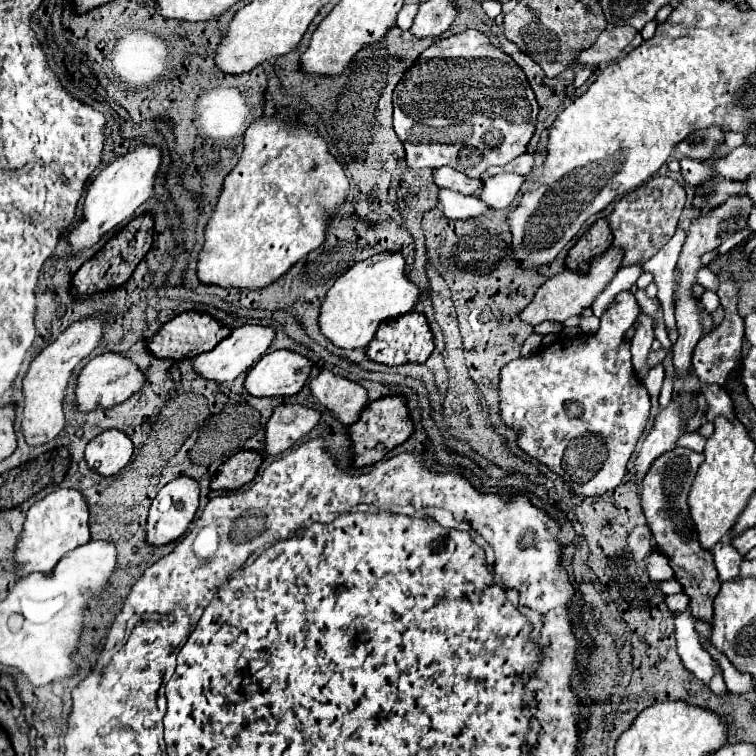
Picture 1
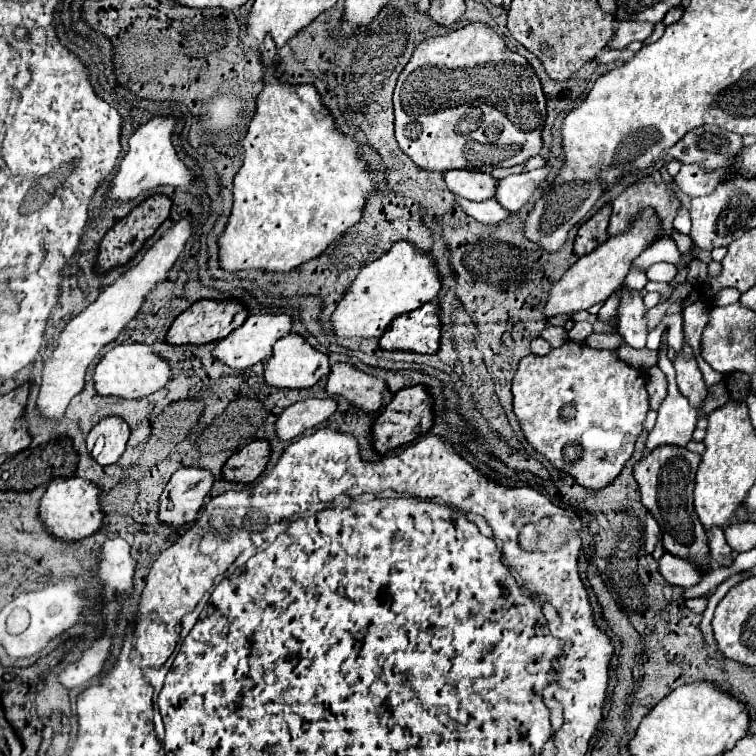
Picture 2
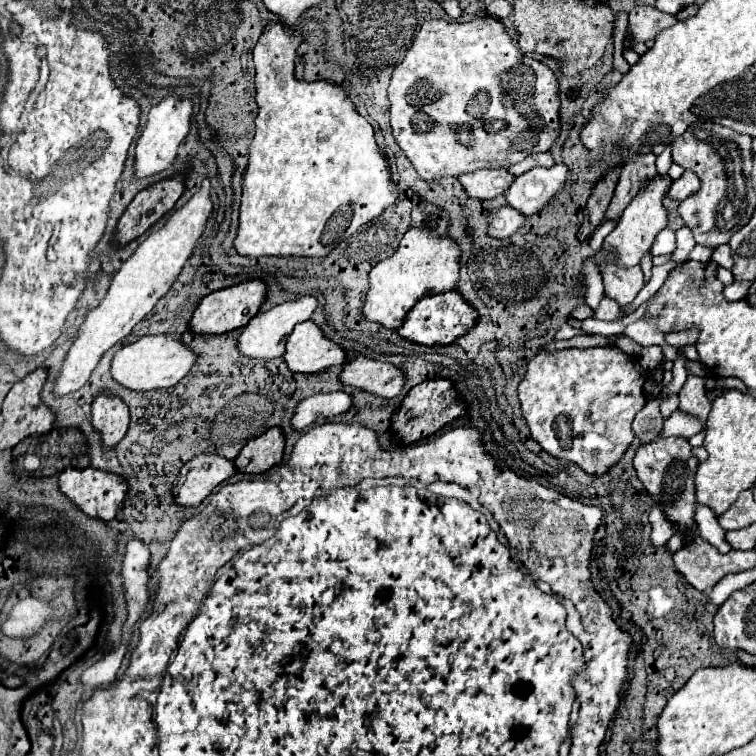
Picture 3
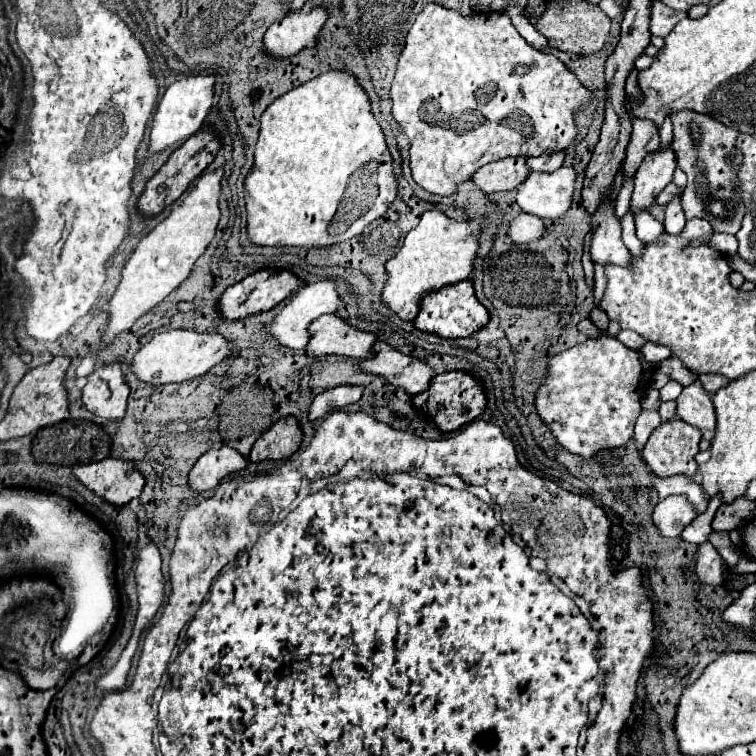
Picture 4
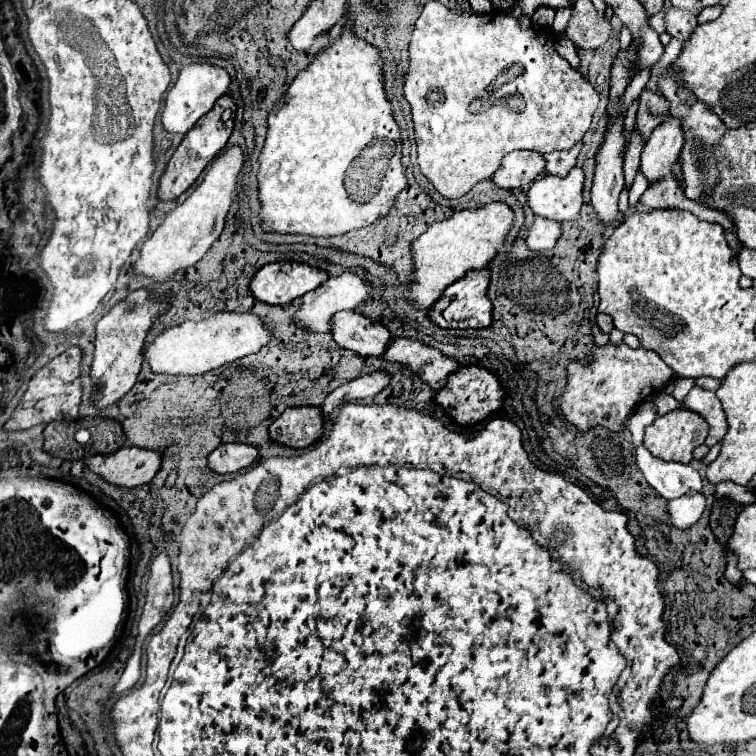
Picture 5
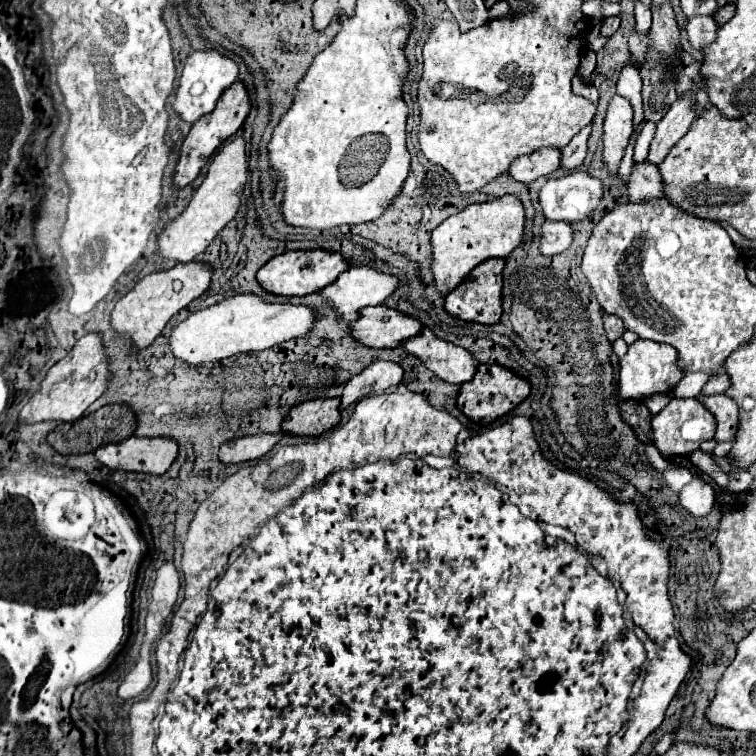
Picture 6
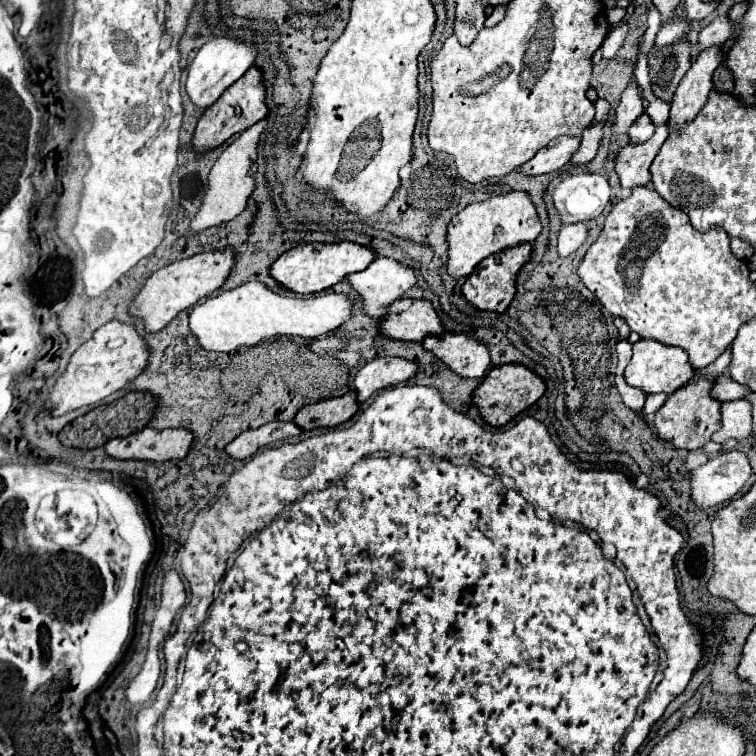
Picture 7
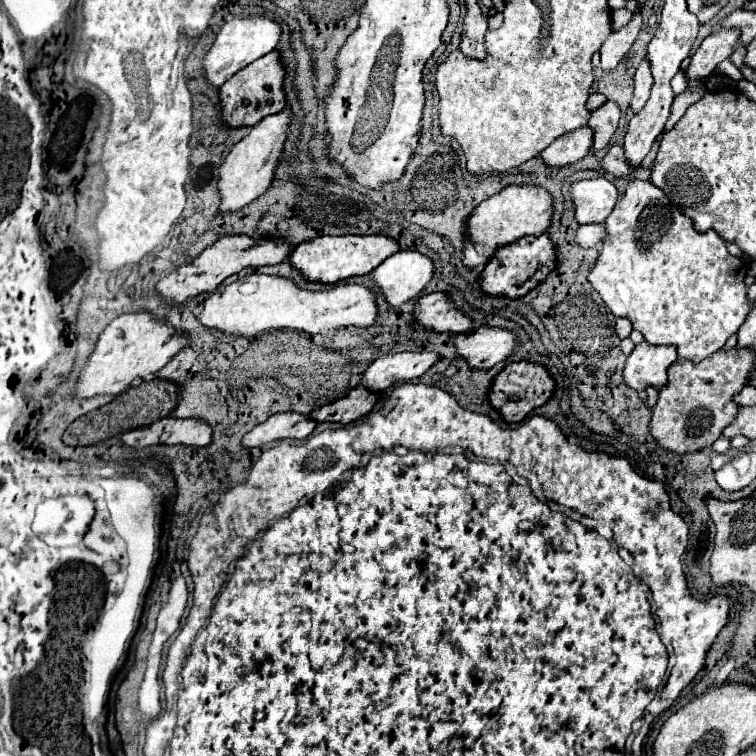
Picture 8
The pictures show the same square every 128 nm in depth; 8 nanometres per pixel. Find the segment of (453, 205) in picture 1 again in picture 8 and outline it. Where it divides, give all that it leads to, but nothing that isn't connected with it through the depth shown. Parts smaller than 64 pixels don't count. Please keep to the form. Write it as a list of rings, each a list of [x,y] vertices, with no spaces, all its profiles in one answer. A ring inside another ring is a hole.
[[[598,224],[580,226],[578,232],[576,232],[576,242],[578,242],[582,248],[600,246],[604,238],[606,238],[606,228],[604,228],[604,226],[598,226]]]

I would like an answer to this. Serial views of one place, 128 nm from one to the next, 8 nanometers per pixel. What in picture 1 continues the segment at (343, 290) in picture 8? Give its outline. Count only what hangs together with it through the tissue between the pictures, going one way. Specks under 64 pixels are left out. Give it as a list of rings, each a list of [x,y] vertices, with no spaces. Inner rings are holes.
[[[106,352],[106,354],[98,354],[96,358],[92,358],[80,372],[78,376],[78,388],[76,388],[76,396],[78,396],[78,408],[82,412],[90,412],[96,406],[100,408],[110,408],[116,406],[124,400],[128,400],[130,396],[138,394],[144,384],[148,382],[146,374],[124,354],[114,354],[114,352]]]

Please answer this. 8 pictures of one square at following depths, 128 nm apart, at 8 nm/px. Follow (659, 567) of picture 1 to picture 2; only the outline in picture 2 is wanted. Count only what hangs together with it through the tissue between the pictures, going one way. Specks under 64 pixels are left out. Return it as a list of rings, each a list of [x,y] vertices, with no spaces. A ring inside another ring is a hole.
[[[670,552],[660,558],[660,572],[670,584],[682,588],[692,588],[704,578],[702,572],[690,564],[690,560],[678,560],[678,556],[670,556]]]

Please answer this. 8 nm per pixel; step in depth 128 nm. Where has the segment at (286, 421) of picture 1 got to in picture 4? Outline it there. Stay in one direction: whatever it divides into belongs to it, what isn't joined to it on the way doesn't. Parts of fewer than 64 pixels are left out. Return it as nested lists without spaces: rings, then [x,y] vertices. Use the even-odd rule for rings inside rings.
[[[344,384],[344,386],[336,386],[332,390],[326,390],[322,394],[318,394],[310,406],[310,412],[308,412],[308,418],[310,420],[318,420],[322,418],[324,414],[336,410],[336,408],[344,408],[348,404],[354,404],[362,398],[362,388],[358,386],[350,386],[350,384]]]

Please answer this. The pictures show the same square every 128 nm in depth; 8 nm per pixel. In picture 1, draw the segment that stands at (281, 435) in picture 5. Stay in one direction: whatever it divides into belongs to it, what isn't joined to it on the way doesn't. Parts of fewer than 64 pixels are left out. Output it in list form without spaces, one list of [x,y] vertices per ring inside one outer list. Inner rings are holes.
[[[242,450],[230,456],[218,468],[216,476],[212,478],[212,490],[238,490],[244,484],[252,482],[258,468],[262,464],[262,454],[256,450]]]

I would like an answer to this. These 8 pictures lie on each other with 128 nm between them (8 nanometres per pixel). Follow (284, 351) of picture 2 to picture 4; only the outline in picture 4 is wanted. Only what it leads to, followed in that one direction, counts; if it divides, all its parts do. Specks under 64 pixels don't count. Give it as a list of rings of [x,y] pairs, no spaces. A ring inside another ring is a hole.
[[[324,314],[310,324],[312,338],[306,346],[310,356],[340,354],[366,358],[374,354],[374,342],[378,340],[374,332],[364,332],[350,326],[344,318],[336,314]]]

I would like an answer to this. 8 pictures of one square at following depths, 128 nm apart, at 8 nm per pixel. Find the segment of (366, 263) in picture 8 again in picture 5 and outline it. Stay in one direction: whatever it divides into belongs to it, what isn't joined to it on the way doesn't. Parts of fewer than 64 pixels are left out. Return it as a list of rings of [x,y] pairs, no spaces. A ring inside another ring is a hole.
[[[282,260],[262,266],[252,282],[250,290],[254,298],[268,304],[288,304],[294,298],[318,288],[328,280],[328,272],[294,260]]]

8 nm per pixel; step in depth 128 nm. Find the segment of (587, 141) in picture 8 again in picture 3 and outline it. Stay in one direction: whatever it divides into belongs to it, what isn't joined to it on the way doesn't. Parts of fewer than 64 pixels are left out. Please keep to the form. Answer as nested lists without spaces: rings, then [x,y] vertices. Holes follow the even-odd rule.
[[[482,168],[470,174],[458,176],[468,196],[480,198],[480,200],[488,200],[504,194],[506,188],[510,188],[510,184],[514,182],[514,178],[516,176],[510,174],[506,168]]]

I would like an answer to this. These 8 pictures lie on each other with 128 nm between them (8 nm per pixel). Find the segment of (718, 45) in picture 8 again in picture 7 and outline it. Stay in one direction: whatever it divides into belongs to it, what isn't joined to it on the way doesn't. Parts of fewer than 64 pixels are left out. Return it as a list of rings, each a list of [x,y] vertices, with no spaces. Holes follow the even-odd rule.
[[[722,46],[720,48],[706,48],[702,50],[696,60],[692,62],[690,70],[682,78],[672,110],[670,110],[670,126],[684,126],[692,120],[698,110],[704,106],[710,90],[712,90],[712,74],[722,64]]]

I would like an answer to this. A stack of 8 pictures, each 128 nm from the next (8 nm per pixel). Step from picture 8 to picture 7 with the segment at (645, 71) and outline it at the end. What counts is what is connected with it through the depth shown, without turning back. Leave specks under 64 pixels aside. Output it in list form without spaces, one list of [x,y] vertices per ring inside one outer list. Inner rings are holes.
[[[634,82],[628,84],[628,88],[624,90],[622,98],[620,98],[620,106],[616,108],[616,118],[614,118],[614,134],[626,134],[628,128],[632,126],[632,122],[644,112],[644,104],[642,104],[642,96],[640,90]]]

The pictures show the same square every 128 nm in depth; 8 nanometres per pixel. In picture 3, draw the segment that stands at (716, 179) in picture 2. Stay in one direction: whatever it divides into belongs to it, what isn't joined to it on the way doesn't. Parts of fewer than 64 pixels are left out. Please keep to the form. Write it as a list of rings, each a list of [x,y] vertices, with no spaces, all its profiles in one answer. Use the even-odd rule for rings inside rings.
[[[685,170],[680,180],[672,182],[672,186],[668,190],[668,196],[681,202],[700,190],[700,186],[700,180],[692,174],[692,170]]]

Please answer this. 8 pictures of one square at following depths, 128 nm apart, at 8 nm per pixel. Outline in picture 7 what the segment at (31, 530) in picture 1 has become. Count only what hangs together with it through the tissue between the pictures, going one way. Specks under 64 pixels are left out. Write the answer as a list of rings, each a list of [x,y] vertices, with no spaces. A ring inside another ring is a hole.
[[[146,426],[126,438],[114,438],[106,444],[106,452],[118,460],[178,460],[192,448],[194,434],[186,428],[156,430]]]

